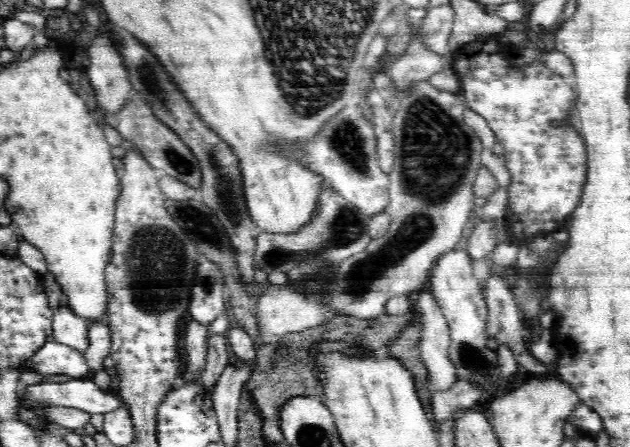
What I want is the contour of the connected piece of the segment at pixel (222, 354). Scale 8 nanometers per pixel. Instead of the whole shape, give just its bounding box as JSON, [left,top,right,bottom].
[200,334,230,390]

